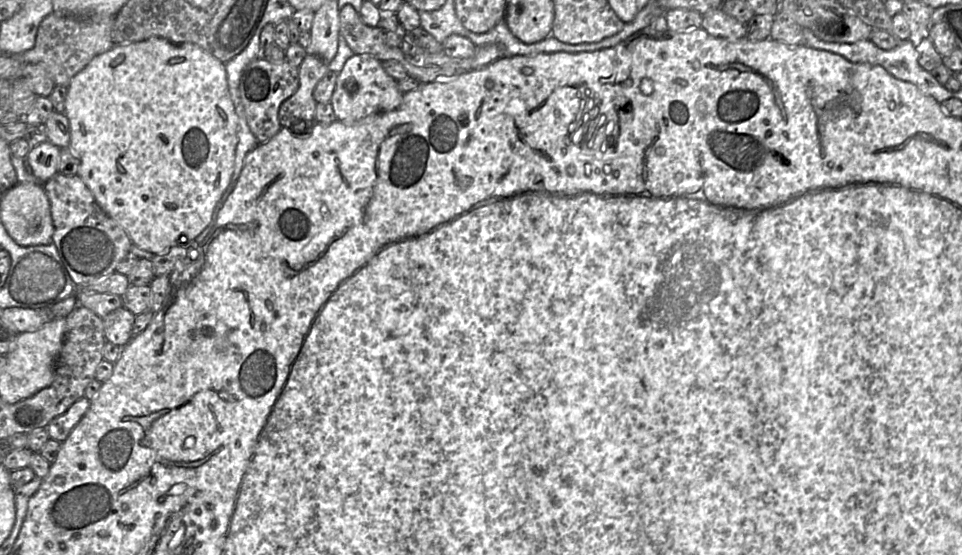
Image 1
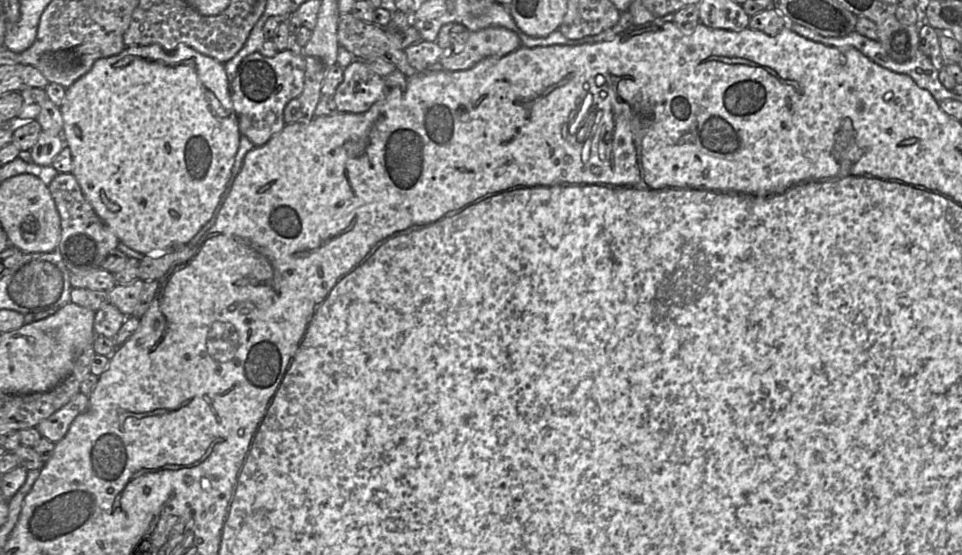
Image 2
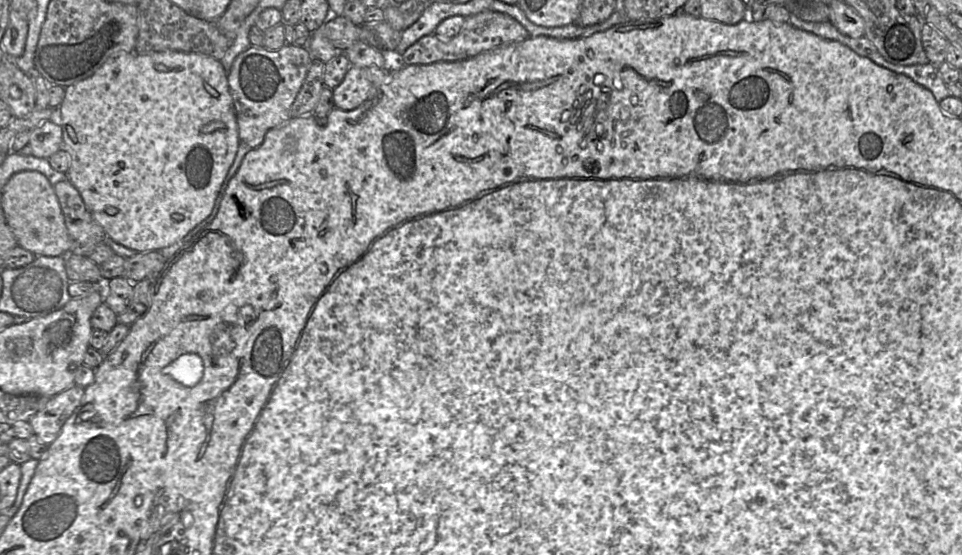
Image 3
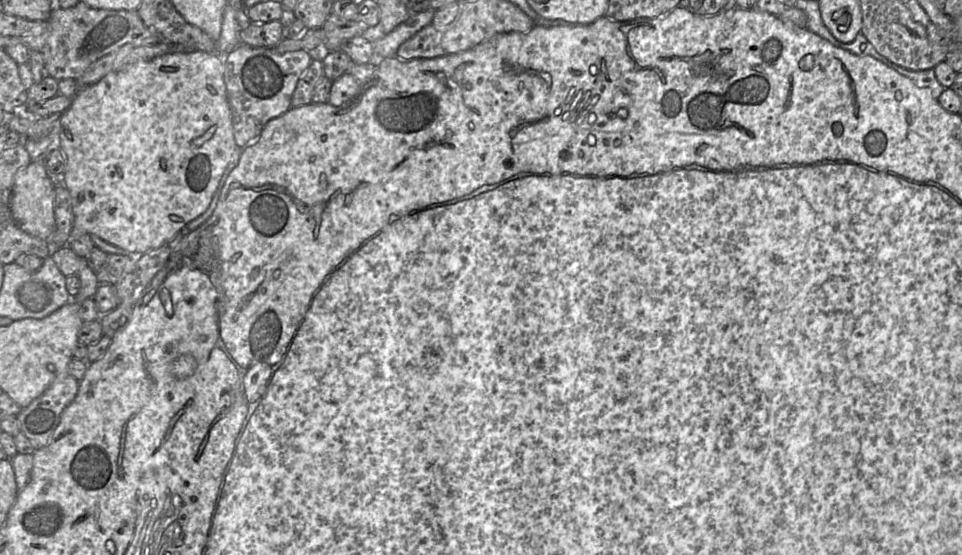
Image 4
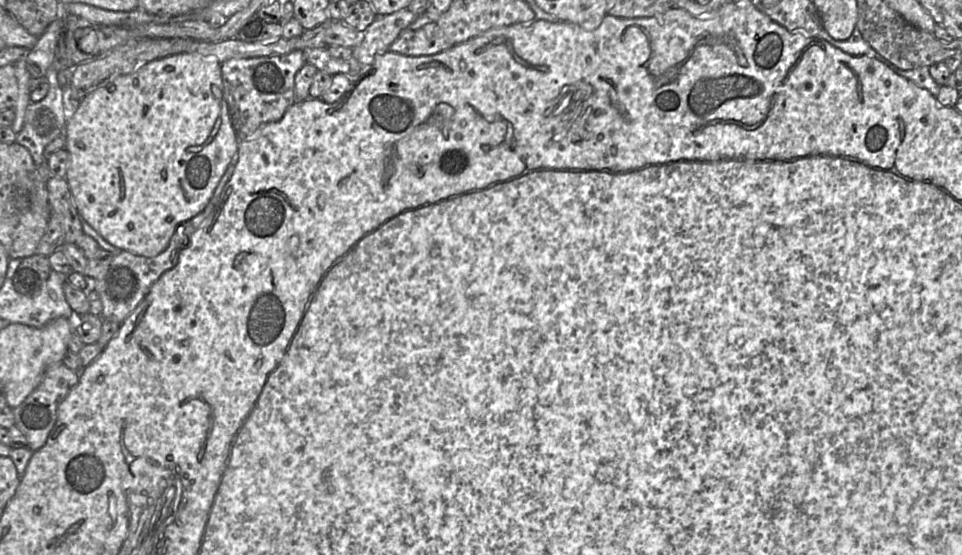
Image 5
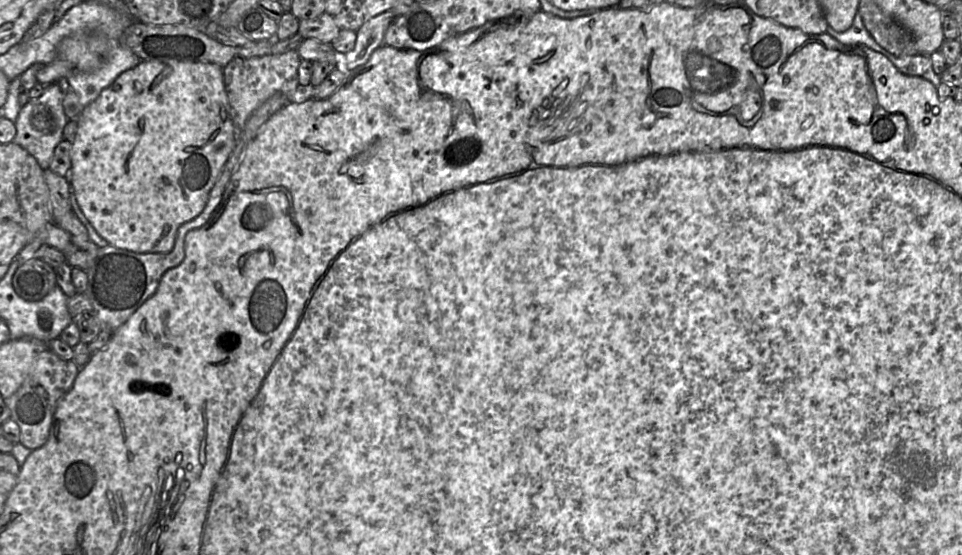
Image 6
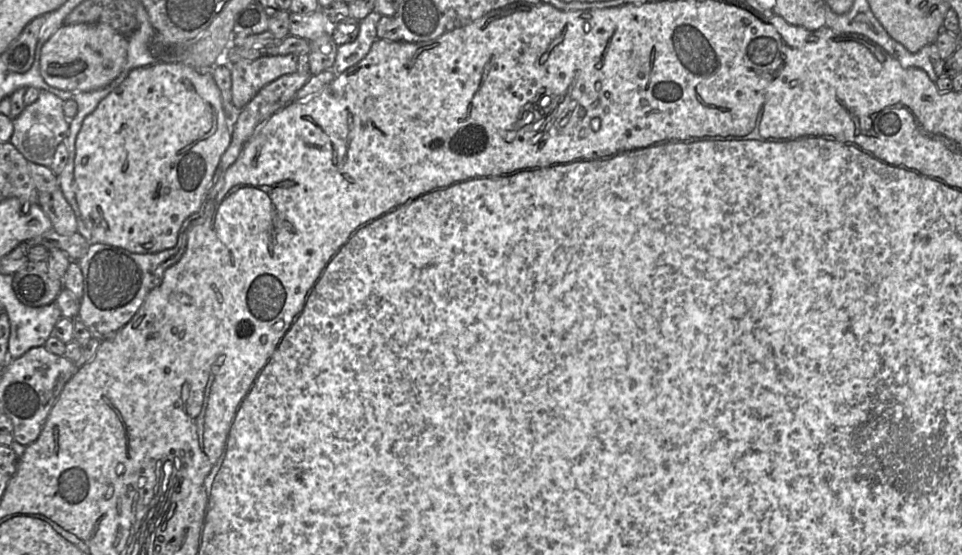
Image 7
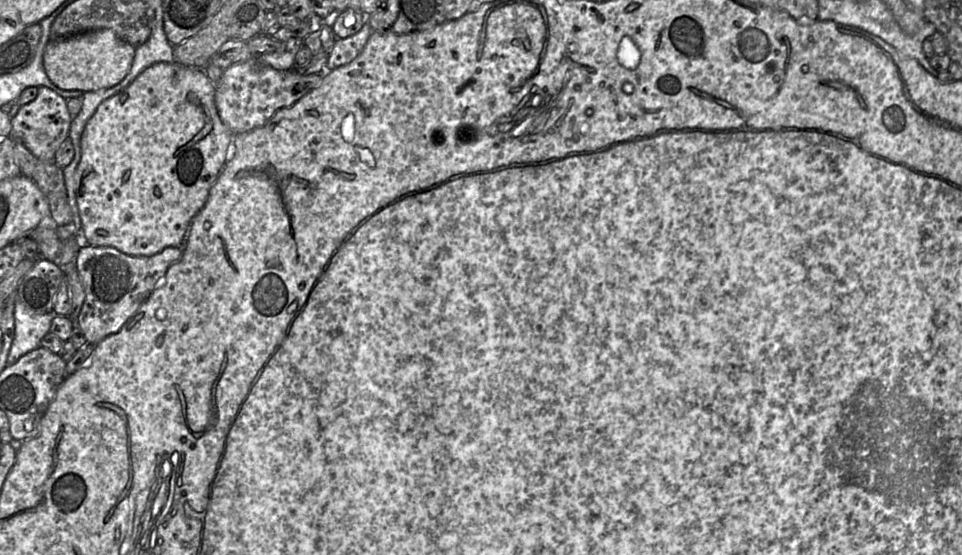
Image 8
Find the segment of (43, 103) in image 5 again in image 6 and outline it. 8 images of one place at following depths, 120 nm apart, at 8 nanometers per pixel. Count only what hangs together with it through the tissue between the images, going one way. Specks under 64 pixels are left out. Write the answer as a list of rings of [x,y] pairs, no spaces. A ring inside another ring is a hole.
[[[57,83],[46,85],[44,93],[30,99],[20,110],[15,121],[16,136],[13,142],[27,150],[38,162],[43,170],[50,169],[54,150],[63,140],[64,127],[68,118],[63,108],[64,93]]]

